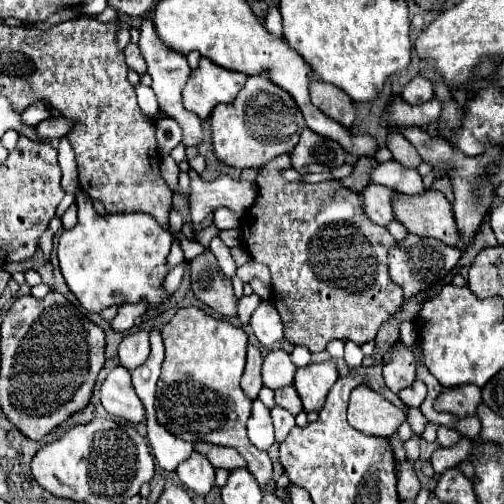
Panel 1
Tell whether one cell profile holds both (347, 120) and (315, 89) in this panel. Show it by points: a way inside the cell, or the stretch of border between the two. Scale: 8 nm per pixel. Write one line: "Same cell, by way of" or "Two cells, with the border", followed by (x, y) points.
Same cell, by way of (338, 102)

